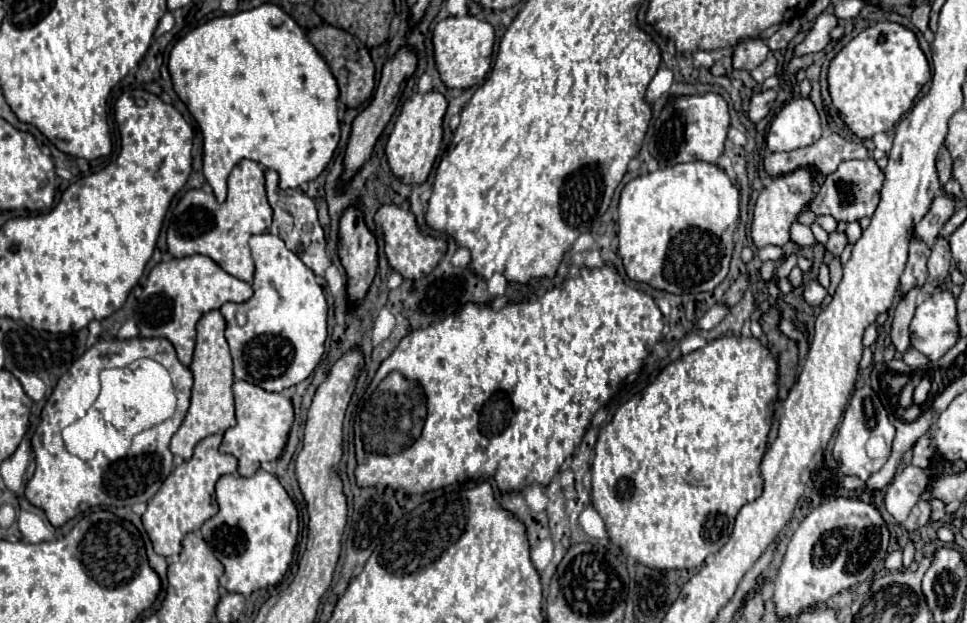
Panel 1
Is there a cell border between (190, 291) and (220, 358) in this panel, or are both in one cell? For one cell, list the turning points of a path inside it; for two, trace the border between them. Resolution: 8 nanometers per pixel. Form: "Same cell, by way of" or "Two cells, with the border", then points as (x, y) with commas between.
Two cells, with the border (189, 367), (191, 365), (191, 362), (193, 361), (194, 356), (197, 322), (205, 314), (207, 314), (207, 312), (211, 312), (211, 310), (220, 310)

